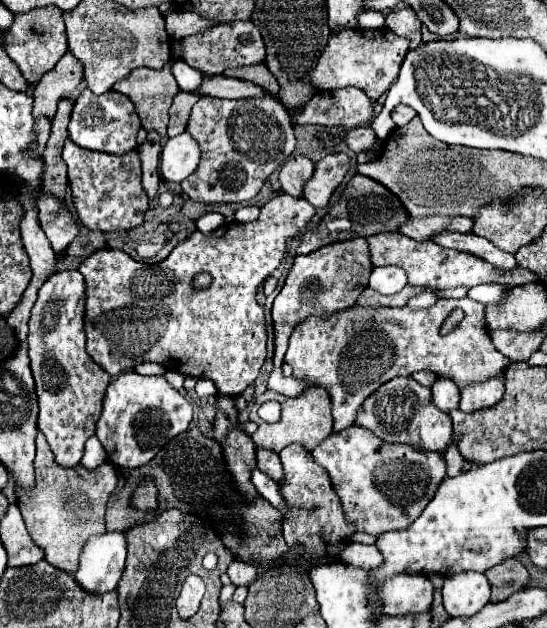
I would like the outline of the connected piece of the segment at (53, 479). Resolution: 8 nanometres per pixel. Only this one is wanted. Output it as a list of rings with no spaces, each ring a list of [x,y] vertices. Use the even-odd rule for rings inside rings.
[[[38,432],[34,468],[36,486],[32,490],[16,490],[18,508],[24,516],[32,540],[44,550],[44,560],[68,574],[74,574],[78,570],[80,552],[86,540],[94,534],[106,534],[104,510],[108,496],[118,482],[114,466],[110,462],[104,462],[96,470],[86,470],[80,464],[74,468],[62,468],[56,464],[50,446]]]

